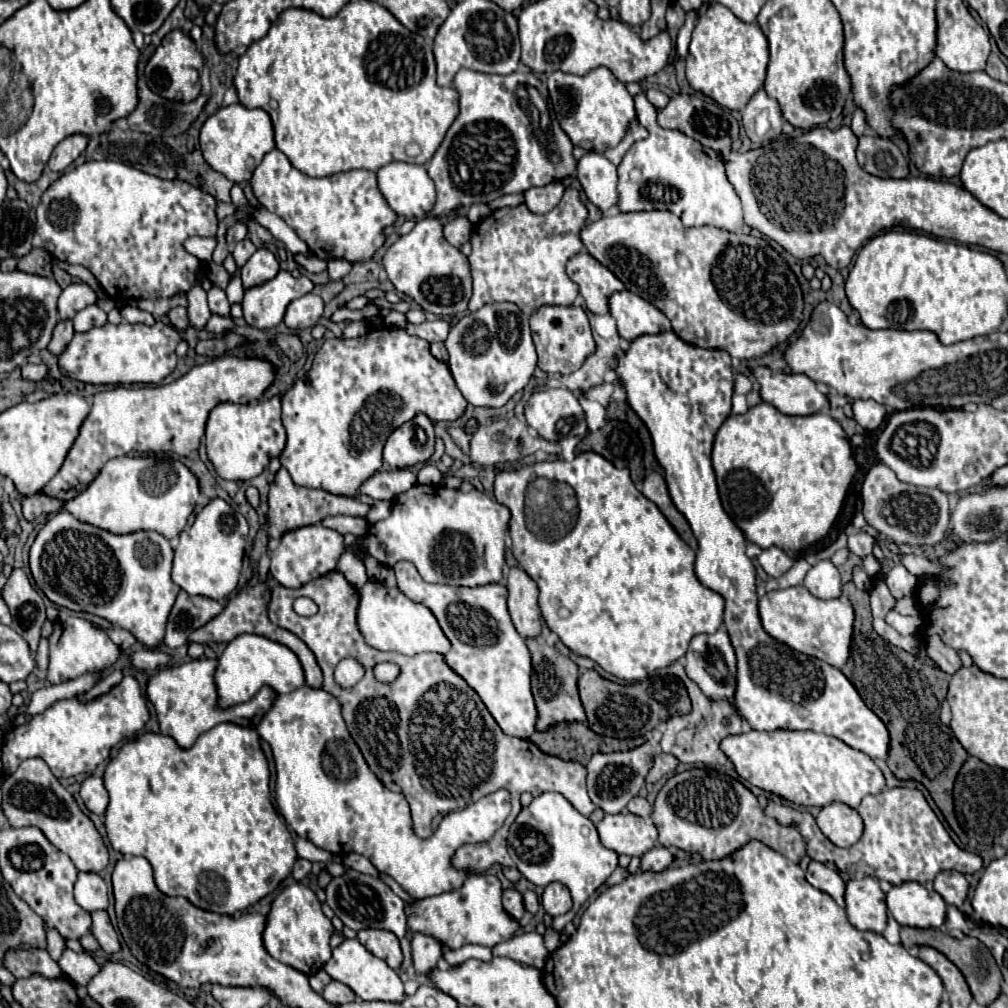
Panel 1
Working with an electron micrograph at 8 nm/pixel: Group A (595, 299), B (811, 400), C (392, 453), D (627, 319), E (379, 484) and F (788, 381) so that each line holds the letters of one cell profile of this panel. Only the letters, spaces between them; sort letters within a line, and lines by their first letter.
A
B F
C
D
E

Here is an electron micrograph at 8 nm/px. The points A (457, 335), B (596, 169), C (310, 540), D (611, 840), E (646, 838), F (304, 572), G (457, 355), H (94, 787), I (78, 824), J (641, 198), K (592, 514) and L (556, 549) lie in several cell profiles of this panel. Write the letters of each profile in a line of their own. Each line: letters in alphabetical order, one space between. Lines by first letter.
A G
B
C F
D E
H
I
J
K L

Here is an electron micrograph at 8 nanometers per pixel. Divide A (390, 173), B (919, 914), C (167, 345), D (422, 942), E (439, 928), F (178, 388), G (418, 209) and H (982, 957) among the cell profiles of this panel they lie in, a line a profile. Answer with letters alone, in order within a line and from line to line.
A G
B
C
D
E
F
H

